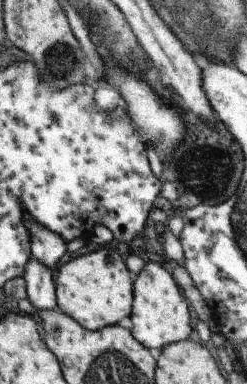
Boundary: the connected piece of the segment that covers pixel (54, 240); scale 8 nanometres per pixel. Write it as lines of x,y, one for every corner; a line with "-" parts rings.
24,215
25,227
31,233
31,253
41,265
45,265
47,269
55,269
59,259
65,255
67,251
67,243
63,241
61,235
49,231
46,227
39,225

